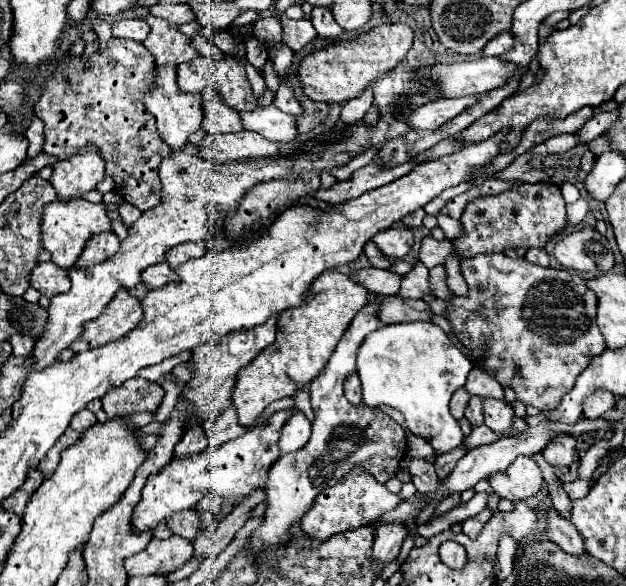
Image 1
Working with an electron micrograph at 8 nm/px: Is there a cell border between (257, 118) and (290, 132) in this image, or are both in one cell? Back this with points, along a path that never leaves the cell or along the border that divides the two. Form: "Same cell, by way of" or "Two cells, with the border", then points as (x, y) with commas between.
Same cell, by way of (281, 130)

